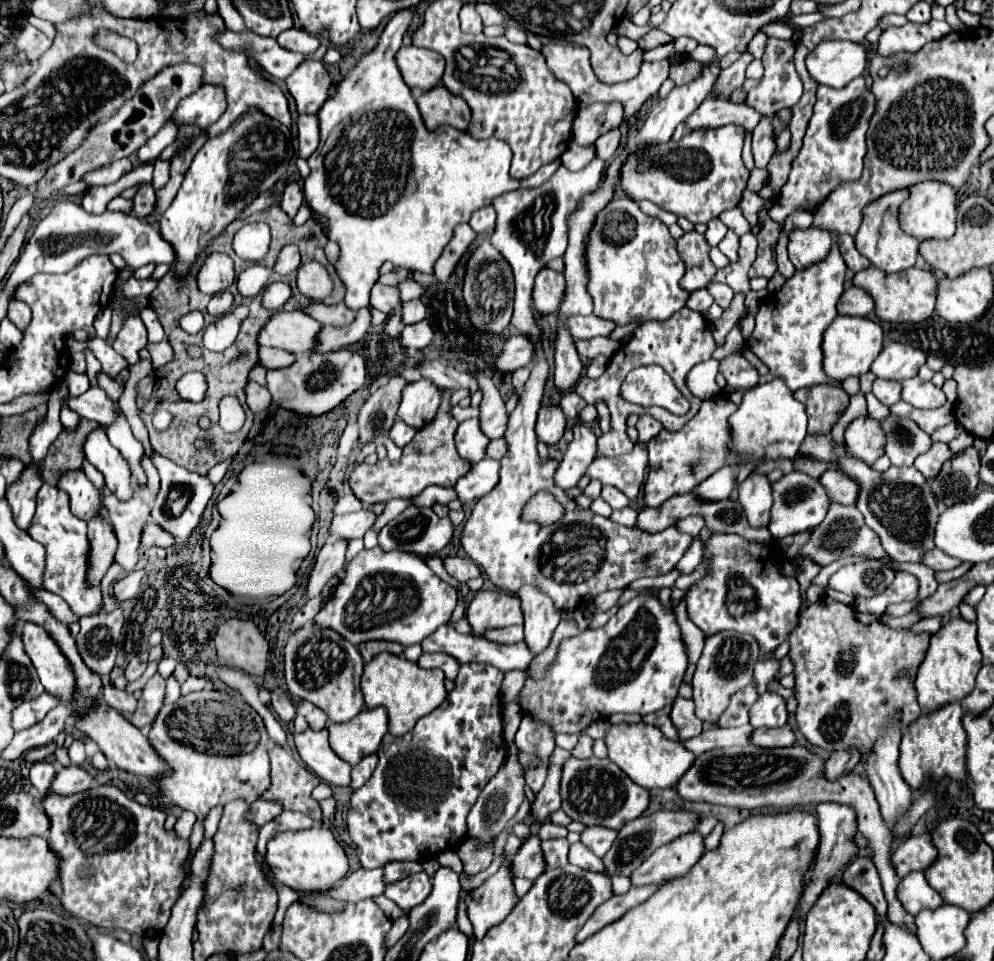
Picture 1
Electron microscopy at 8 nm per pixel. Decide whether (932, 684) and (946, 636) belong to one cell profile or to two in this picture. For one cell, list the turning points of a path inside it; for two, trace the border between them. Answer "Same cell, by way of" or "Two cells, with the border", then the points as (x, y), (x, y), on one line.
Same cell, by way of (929, 667)

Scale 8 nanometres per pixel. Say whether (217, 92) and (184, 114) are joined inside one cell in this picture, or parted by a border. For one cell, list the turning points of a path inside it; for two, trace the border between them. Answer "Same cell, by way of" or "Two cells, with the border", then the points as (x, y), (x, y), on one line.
Same cell, by way of (213, 106), (189, 110)

